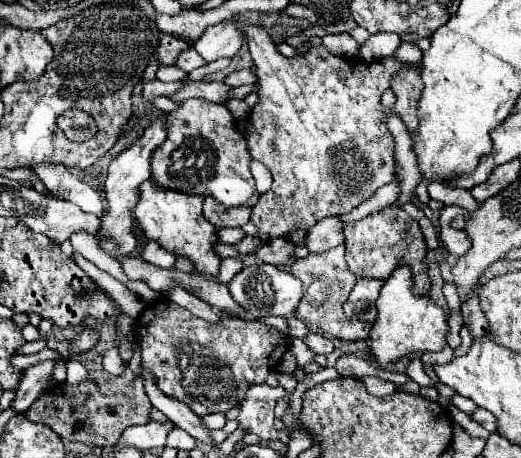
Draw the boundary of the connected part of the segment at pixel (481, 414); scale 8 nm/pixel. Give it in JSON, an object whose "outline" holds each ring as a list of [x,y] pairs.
{"outline":[[[477,408],[475,412],[473,412],[473,420],[477,420],[485,430],[489,430],[489,432],[497,432],[497,418],[491,414],[491,412],[487,412],[487,410],[483,410],[483,408]]]}

